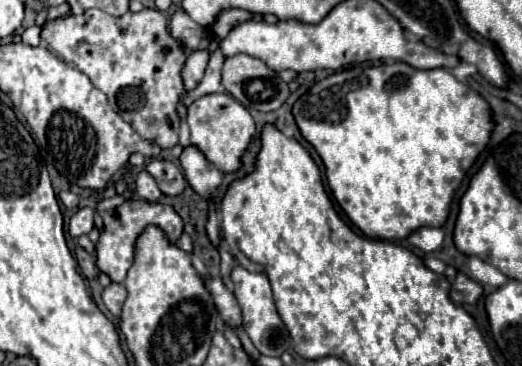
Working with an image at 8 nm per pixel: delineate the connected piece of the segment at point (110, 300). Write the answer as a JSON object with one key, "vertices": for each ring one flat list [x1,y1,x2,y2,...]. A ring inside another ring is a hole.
{"vertices":[[120,283,108,285,108,287,102,291,102,301,104,301,104,305,108,307,108,311,110,311,114,317,120,317,122,305,124,305,124,301,126,301,126,289,124,289,124,285,120,285]]}

